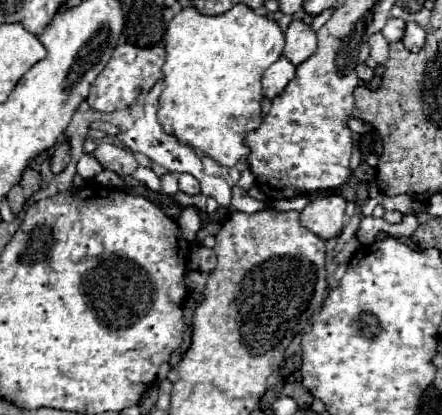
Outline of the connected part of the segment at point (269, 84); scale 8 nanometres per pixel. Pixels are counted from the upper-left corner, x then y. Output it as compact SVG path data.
M279 56L279 60L273 62L263 74L263 94L267 98L277 96L293 76L295 76L295 64L291 64L285 56Z

